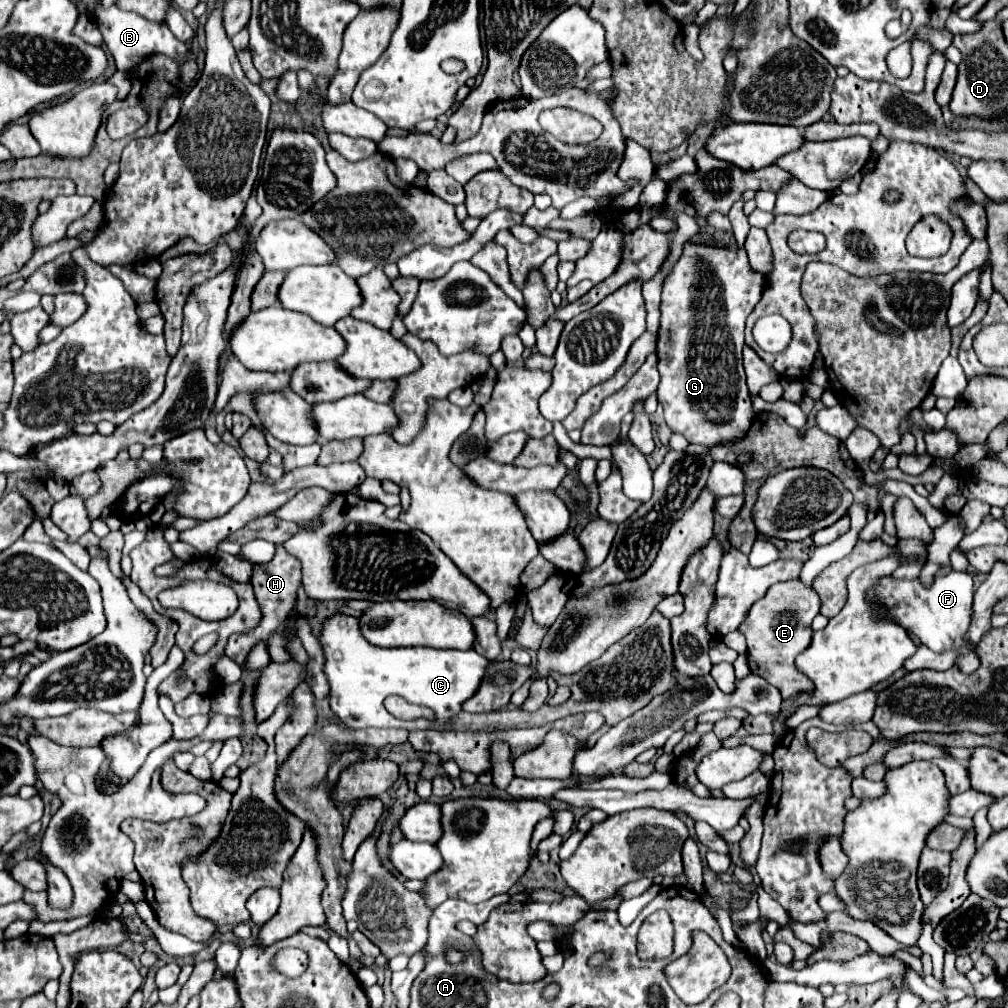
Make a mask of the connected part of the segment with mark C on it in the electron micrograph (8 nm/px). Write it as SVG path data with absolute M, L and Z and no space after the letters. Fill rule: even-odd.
M347 614L327 616L323 620L317 640L319 640L319 644L323 648L323 656L325 656L323 672L331 686L331 710L347 728L355 728L355 730L369 728L369 726L373 726L373 728L405 728L405 730L449 730L449 726L461 712L463 702L467 698L471 698L475 694L475 690L479 688L479 682L481 682L481 678L485 674L485 666L487 666L487 660L483 656L475 654L475 650L461 652L461 650L437 650L437 648L423 648L423 646L387 650L387 648L371 646L359 634L357 618L347 616ZM391 694L399 694L409 704L419 704L419 706L431 708L435 712L435 720L405 722L405 720L395 718L383 706L383 700Z

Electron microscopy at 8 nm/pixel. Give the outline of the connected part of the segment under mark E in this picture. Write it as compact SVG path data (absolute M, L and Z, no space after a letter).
M793 578L773 584L771 590L767 590L767 594L749 608L747 618L739 626L739 632L743 632L747 638L747 658L751 672L779 688L783 698L811 690L809 678L803 678L803 674L795 670L793 662L795 656L803 652L811 642L811 620L819 614L819 606L821 604L817 592L803 584L801 578Z

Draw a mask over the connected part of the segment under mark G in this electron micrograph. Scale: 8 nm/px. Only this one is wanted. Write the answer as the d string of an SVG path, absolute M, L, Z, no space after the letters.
M683 244L683 254L663 278L661 292L661 328L657 334L657 358L661 382L657 388L659 404L665 410L667 426L683 434L691 444L701 446L735 446L739 444L753 418L751 394L745 384L743 370L743 330L745 320L759 302L763 276L751 272L747 252L743 248L721 248L709 244Z

